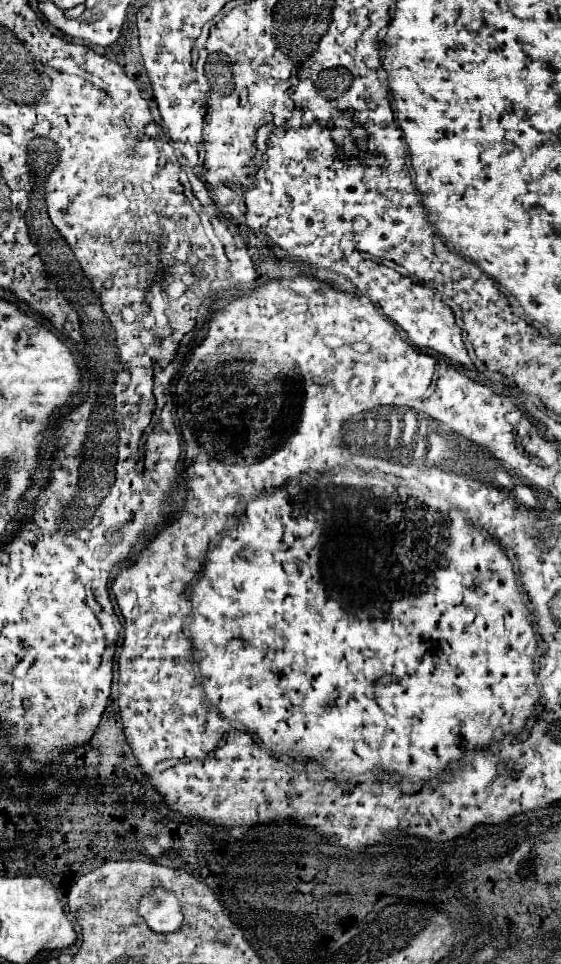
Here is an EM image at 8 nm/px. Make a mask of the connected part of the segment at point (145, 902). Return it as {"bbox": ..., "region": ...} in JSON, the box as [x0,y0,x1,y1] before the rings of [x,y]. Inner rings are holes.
{"bbox":[137,886,183,934],"region":[[[161,886],[147,890],[137,904],[139,916],[157,934],[177,932],[183,924],[183,910],[177,896]]]}

